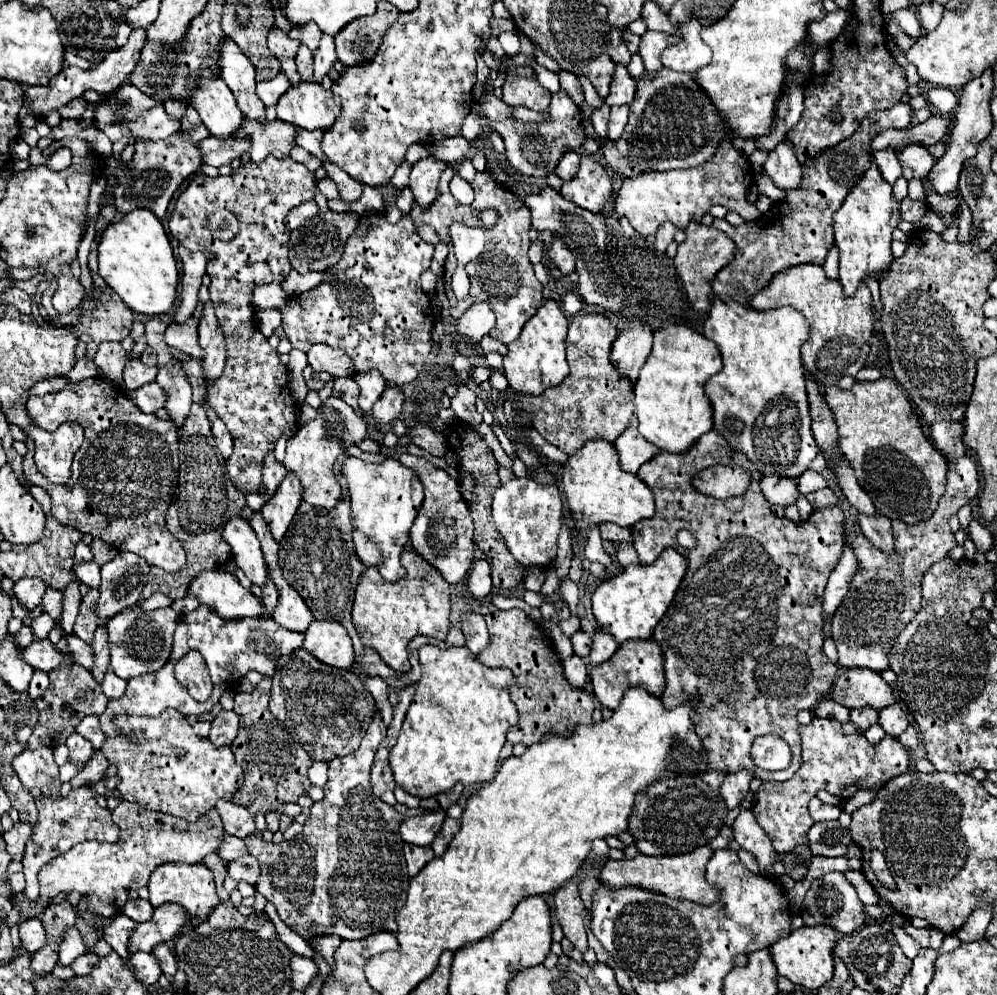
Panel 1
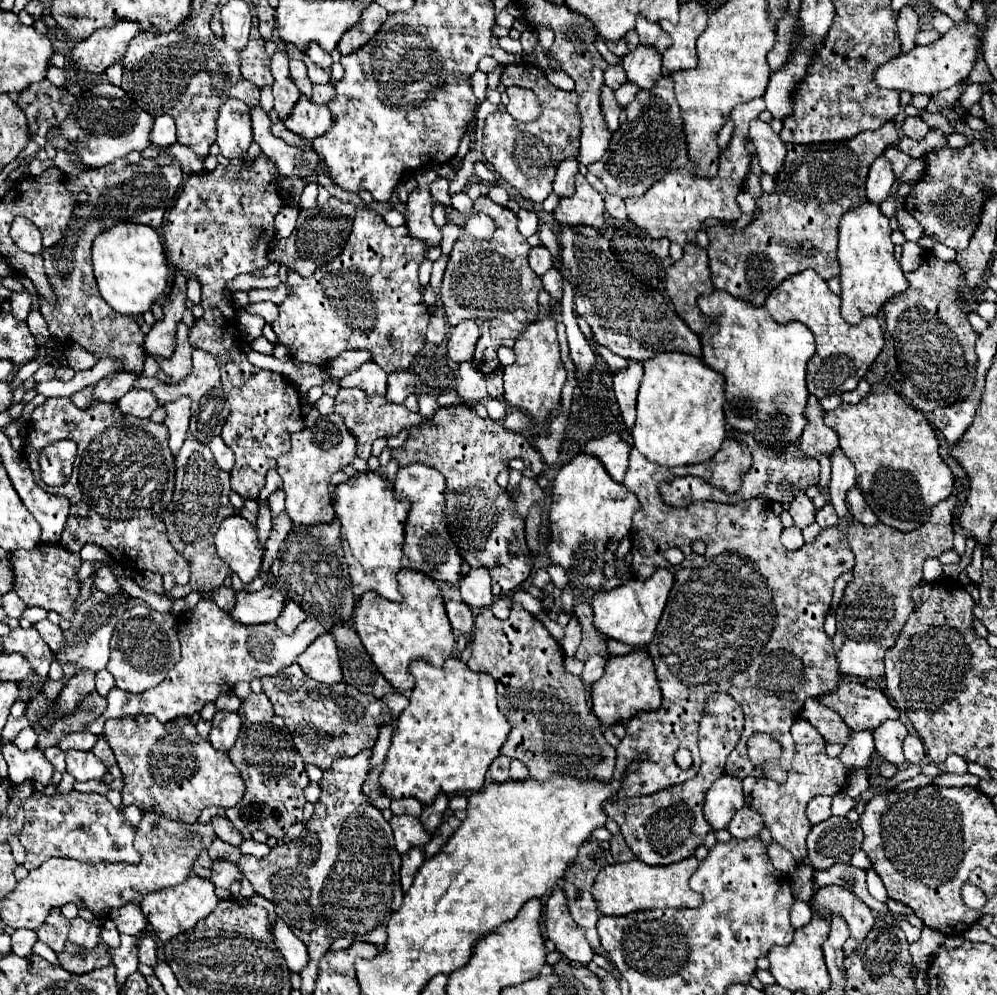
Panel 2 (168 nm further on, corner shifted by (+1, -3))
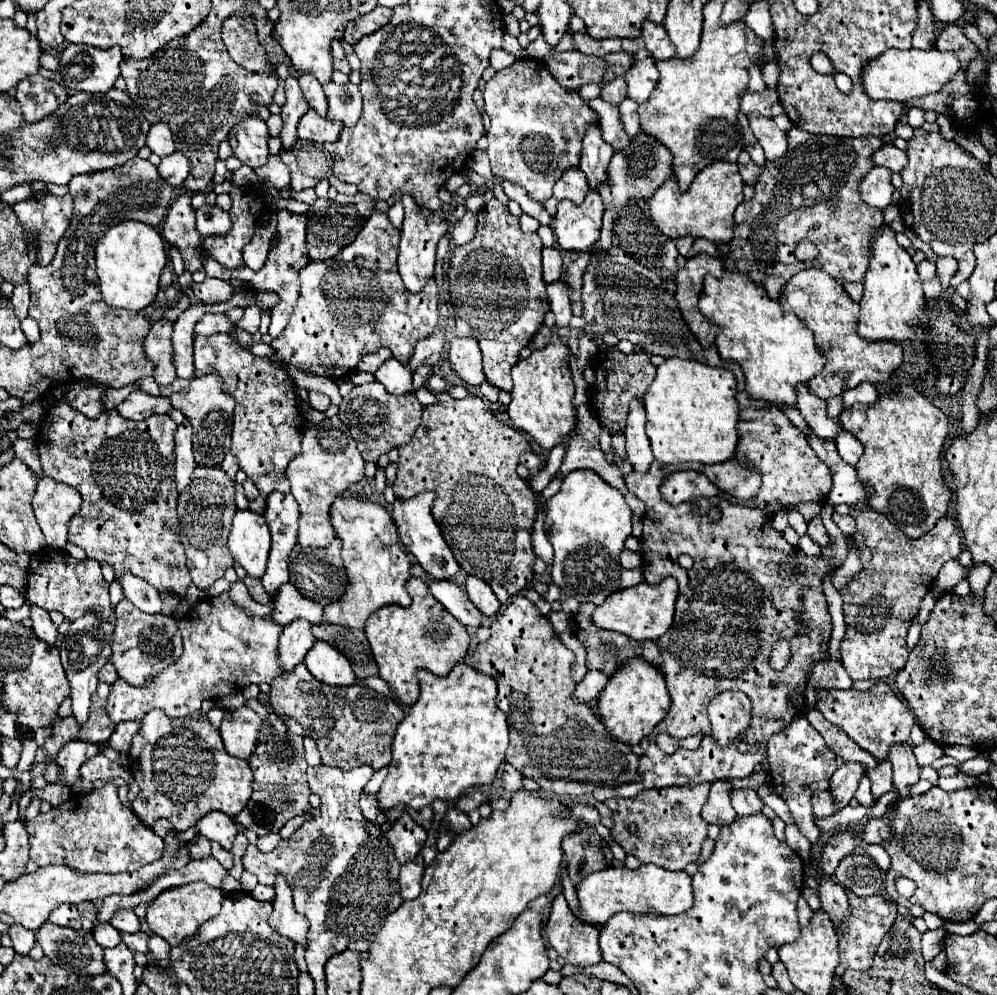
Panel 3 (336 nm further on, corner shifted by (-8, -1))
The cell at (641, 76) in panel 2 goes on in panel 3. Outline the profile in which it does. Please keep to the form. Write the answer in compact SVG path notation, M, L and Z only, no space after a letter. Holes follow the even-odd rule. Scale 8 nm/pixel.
M652 56L634 62L630 70L624 74L626 84L628 84L628 98L634 98L638 104L646 102L648 96L652 94L654 86L658 84L658 68L656 60Z

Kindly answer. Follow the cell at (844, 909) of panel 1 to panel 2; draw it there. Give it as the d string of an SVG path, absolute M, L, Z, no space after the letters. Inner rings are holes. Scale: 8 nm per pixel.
M837 886L819 888L809 904L815 906L825 918L831 912L837 912L847 920L851 934L843 948L845 957L857 950L877 920L875 912L867 904L861 904L861 900L857 900L849 890Z

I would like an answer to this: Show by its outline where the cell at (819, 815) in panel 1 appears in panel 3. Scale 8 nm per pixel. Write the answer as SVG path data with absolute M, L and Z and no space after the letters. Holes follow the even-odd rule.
M816 792L812 796L812 808L814 808L816 818L828 818L828 816L832 816L836 812L832 794L830 792Z

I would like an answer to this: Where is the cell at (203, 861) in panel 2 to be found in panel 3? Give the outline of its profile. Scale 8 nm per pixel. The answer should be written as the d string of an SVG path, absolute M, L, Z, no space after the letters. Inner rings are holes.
M196 836L192 840L192 846L190 846L190 856L194 860L198 858L208 858L210 856L210 848L212 848L212 842L208 838L202 838L202 836Z

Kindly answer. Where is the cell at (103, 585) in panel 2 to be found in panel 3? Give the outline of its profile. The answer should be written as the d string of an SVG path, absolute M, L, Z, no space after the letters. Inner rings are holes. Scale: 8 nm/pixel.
M120 574L118 582L124 590L126 600L130 600L138 610L148 614L160 612L162 600L160 600L160 592L154 586L150 586L142 578L134 578L132 574Z

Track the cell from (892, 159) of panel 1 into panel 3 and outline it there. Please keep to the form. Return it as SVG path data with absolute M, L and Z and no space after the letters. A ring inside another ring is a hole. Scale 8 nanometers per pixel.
M876 166L874 170L870 170L866 174L866 178L860 184L860 194L862 200L870 206L876 208L886 208L892 204L892 194L894 194L894 186L892 186L892 172L886 170L884 166Z

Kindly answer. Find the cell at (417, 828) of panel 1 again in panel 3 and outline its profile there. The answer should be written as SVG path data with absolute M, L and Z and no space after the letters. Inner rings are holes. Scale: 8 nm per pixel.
M406 812L386 832L386 836L388 836L390 844L394 846L394 852L396 852L396 858L400 864L412 862L426 842L426 830L422 826L418 826Z

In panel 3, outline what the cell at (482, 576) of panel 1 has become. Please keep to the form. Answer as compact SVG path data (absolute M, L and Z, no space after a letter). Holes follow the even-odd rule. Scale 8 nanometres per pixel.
M468 576L466 578L466 592L474 606L484 614L484 616L494 616L500 610L498 598L492 594L492 588L478 576Z

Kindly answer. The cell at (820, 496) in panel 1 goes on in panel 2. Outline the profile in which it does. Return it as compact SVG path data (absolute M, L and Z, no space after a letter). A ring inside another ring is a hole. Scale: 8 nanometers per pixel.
M825 504L821 510L817 510L817 524L821 528L835 528L839 526L839 518L837 518L837 512L831 504Z

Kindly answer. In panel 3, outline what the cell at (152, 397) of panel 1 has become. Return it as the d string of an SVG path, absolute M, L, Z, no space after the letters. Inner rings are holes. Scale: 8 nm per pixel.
M144 390L132 392L116 410L128 420L146 420L152 414L166 414L170 410L170 400L166 396L150 396Z

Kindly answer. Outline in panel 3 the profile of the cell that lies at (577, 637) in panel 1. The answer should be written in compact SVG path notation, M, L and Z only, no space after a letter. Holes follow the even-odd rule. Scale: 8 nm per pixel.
M582 604L576 616L576 636L586 646L588 668L596 668L606 676L612 676L616 668L620 668L626 660L642 654L642 642L626 638L624 634L600 630L590 620L594 612L594 604Z

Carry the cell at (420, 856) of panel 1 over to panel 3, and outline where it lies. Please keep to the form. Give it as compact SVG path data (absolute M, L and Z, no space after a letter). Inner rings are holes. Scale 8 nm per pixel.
M420 856L414 862L408 862L402 866L402 870L400 870L400 894L404 900L414 900L420 894L422 874L424 874L424 864L422 864Z

